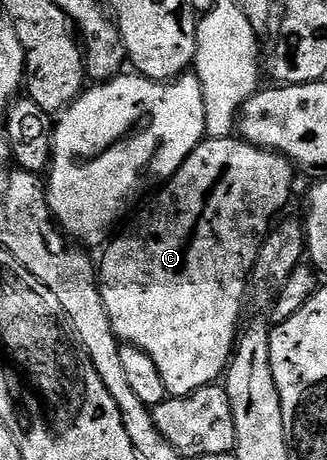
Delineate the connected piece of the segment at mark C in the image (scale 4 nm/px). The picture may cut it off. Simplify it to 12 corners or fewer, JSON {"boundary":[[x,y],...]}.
{"boundary":[[202,140],[99,266],[170,398],[228,371],[295,167]]}

